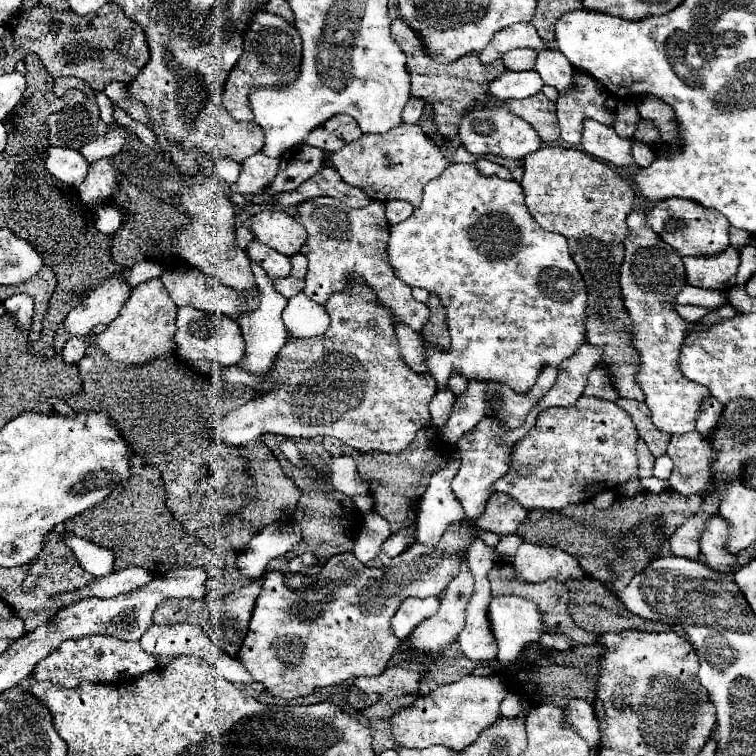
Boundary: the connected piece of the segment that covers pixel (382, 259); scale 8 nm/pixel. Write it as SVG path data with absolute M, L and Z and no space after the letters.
M320 196L310 198L296 206L296 220L306 228L306 258L308 258L308 274L304 294L318 304L326 304L322 298L330 298L334 292L348 288L348 276L356 274L366 280L366 284L376 292L380 304L390 308L396 314L398 322L408 324L412 330L420 332L428 322L428 308L422 302L416 302L410 294L410 286L398 280L392 274L388 264L388 222L384 214L384 204L372 200L366 208L354 210L344 202Z

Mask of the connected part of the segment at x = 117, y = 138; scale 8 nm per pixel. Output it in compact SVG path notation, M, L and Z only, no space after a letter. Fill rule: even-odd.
M114 128L108 134L84 144L78 152L86 158L86 162L96 162L100 158L110 158L116 156L118 152L122 152L122 148L130 142L130 134L126 128Z

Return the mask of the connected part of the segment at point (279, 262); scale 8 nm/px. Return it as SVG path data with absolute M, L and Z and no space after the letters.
M256 240L248 246L248 256L250 256L250 260L258 262L272 280L278 280L280 276L290 274L290 268L292 268L290 258L276 252L274 248L268 248L268 246L256 242Z

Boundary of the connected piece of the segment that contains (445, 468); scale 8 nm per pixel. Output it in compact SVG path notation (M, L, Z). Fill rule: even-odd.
M454 450L454 458L450 456L442 464L442 468L432 474L424 496L420 498L416 542L436 544L450 524L456 524L464 518L464 510L450 488L450 482L458 474L458 468L460 458Z

